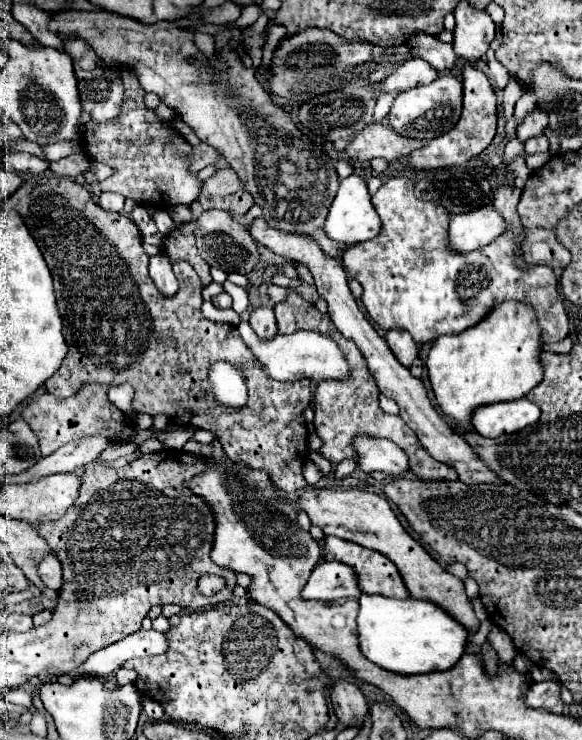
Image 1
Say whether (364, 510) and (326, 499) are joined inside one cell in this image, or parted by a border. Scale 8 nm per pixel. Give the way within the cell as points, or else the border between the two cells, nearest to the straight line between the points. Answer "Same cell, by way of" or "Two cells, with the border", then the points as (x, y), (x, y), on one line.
Same cell, by way of (345, 508)

